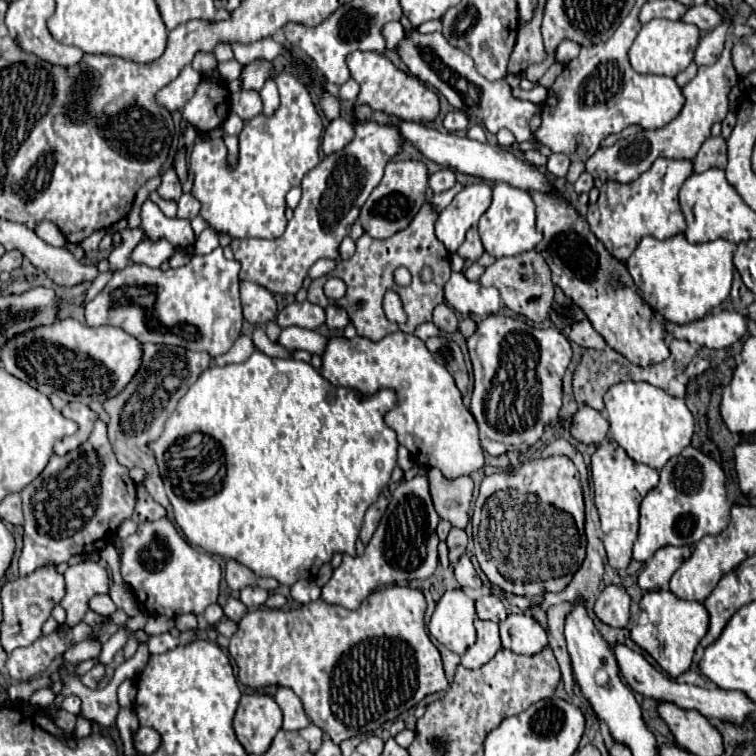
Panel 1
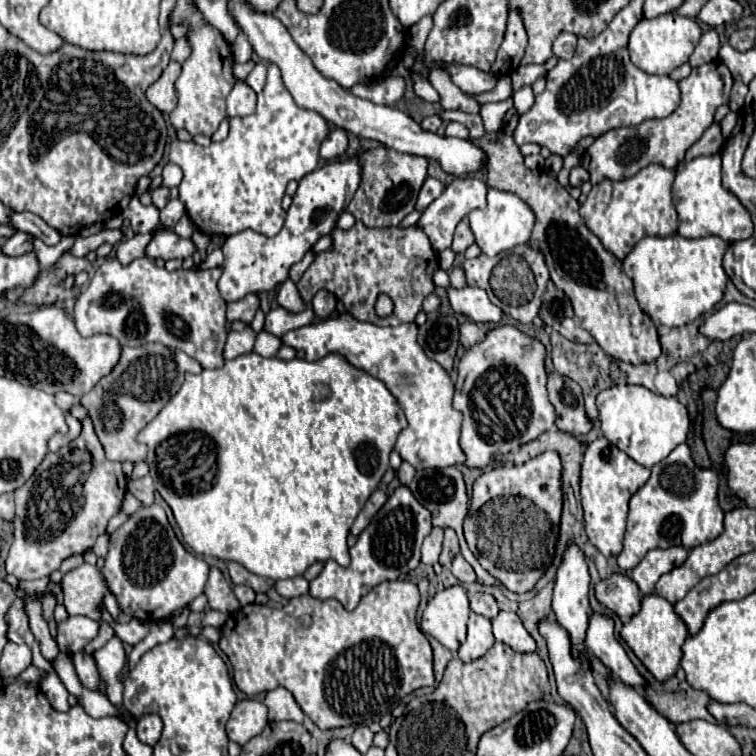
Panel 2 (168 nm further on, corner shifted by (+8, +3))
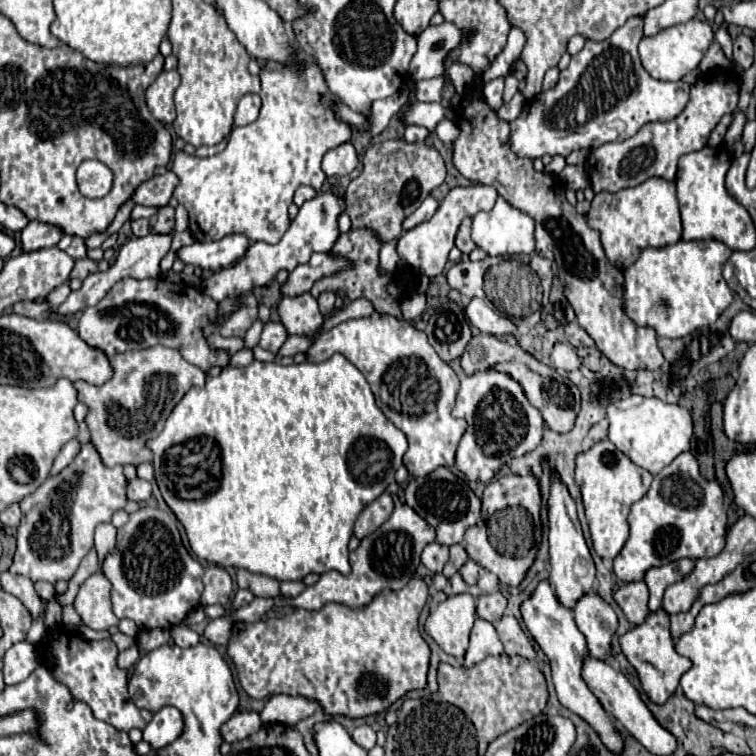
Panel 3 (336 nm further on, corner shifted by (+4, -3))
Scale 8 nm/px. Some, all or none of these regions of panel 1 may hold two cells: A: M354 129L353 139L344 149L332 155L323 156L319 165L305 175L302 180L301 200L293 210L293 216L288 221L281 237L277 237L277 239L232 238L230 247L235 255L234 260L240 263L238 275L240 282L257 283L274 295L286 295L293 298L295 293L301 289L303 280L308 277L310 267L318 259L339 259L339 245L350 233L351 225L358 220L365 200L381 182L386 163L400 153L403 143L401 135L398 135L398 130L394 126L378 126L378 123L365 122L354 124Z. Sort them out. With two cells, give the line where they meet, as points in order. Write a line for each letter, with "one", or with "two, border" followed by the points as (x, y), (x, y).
A: one

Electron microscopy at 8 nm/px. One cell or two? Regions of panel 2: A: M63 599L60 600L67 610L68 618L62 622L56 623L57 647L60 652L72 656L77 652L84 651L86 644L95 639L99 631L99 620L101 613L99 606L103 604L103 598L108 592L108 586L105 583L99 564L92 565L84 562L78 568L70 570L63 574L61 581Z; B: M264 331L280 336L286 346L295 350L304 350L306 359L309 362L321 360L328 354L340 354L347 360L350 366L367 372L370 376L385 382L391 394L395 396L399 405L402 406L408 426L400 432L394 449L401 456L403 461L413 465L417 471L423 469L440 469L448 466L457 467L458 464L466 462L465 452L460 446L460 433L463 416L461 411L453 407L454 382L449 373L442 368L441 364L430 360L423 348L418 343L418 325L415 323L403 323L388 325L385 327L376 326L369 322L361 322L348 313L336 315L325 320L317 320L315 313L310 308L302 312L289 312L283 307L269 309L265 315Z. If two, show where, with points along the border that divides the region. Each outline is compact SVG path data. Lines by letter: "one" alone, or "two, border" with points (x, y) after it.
A: two, border (69, 616), (80, 614), (98, 620)
B: two, border (316, 321), (286, 331), (281, 336)

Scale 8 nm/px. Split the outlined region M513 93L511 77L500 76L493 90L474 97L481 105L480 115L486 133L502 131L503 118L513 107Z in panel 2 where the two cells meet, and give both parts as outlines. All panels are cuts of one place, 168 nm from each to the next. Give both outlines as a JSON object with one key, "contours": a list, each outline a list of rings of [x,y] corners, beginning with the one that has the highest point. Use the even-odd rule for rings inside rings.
{"contours":[[[[510,76],[498,77],[495,88],[489,92],[485,92],[474,99],[477,103],[488,104],[497,102],[506,102],[506,100],[512,99],[514,91],[512,90],[512,80]]],[[[513,99],[506,100],[506,102],[482,104],[480,106],[480,115],[483,119],[486,133],[502,131],[503,118],[511,107],[513,107]]]]}

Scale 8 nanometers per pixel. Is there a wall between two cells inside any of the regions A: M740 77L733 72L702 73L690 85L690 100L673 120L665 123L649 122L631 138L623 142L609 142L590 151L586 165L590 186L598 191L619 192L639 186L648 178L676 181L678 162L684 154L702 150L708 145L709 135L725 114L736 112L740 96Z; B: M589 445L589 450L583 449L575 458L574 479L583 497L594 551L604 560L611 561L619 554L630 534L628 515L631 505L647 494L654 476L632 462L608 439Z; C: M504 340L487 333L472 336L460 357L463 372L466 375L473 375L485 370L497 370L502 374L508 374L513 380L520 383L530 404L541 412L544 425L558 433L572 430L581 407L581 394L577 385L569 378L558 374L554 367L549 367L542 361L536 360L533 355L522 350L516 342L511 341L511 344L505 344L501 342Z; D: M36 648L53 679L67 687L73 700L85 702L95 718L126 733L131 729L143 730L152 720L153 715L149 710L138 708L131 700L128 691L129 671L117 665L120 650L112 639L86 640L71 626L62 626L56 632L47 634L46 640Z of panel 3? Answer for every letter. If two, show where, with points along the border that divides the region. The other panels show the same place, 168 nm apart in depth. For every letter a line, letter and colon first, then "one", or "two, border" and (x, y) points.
A: one
B: one
C: one
D: one

